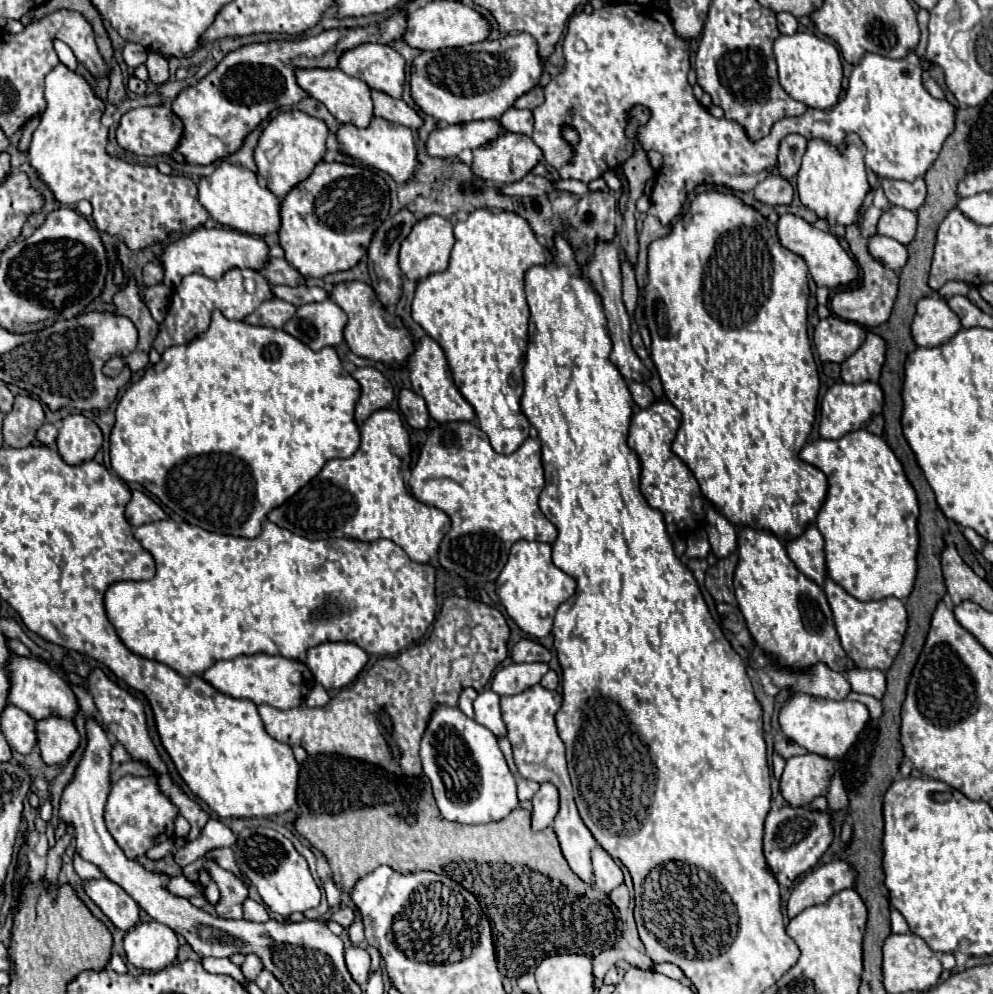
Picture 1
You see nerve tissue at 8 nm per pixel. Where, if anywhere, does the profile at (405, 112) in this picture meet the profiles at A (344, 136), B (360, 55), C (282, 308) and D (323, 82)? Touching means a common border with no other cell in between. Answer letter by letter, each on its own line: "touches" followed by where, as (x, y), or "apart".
A: touches (396, 123)
B: touches (386, 94)
C: apart
D: touches (372, 103)

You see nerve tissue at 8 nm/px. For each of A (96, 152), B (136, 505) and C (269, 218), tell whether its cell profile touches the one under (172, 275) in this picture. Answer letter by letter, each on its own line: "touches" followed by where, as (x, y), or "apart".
A: touches (193, 230)
B: apart
C: touches (240, 231)

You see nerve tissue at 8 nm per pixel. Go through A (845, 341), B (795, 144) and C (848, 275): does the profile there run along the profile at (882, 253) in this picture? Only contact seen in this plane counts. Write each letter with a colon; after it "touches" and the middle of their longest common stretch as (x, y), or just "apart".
A: apart
B: apart
C: apart

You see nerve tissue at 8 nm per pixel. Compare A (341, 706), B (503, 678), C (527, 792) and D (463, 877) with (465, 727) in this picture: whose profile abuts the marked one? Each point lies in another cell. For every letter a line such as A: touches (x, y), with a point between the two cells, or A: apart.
A: touches (426, 729)
B: apart
C: touches (516, 789)
D: touches (456, 821)

